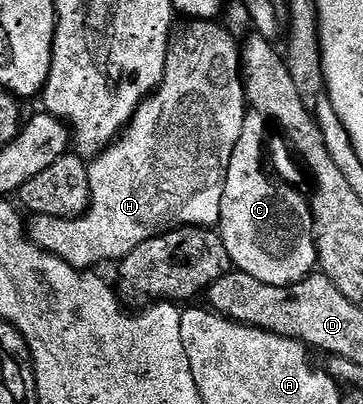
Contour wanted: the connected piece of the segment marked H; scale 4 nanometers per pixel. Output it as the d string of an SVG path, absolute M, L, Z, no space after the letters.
M190 19L180 28L181 25L172 33L167 50L165 77L157 91L138 106L136 114L129 121L128 128L121 133L120 137L89 164L89 183L95 187L93 197L89 200L89 209L86 210L84 216L78 216L76 220L64 220L54 216L30 215L28 217L29 239L35 246L39 246L42 252L48 252L50 256L67 262L73 268L93 270L96 269L96 264L101 264L104 260L120 262L127 254L131 254L131 250L135 250L135 246L143 246L143 242L162 236L164 232L170 232L176 228L213 228L220 225L223 186L227 182L227 166L231 166L231 154L235 150L235 142L239 142L239 134L243 134L243 122L247 111L245 81L241 78L241 50L238 41L220 23Z

